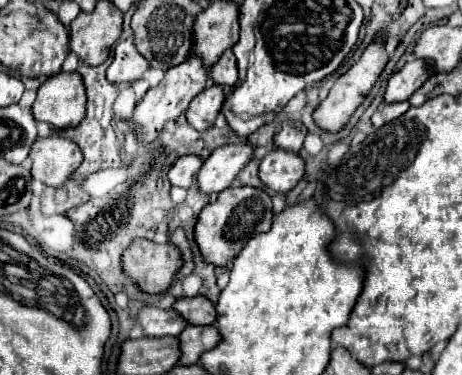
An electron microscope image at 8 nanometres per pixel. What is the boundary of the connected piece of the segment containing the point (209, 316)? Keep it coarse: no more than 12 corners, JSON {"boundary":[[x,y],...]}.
{"boundary":[[206,296],[178,298],[190,324],[214,324],[216,308]]}

